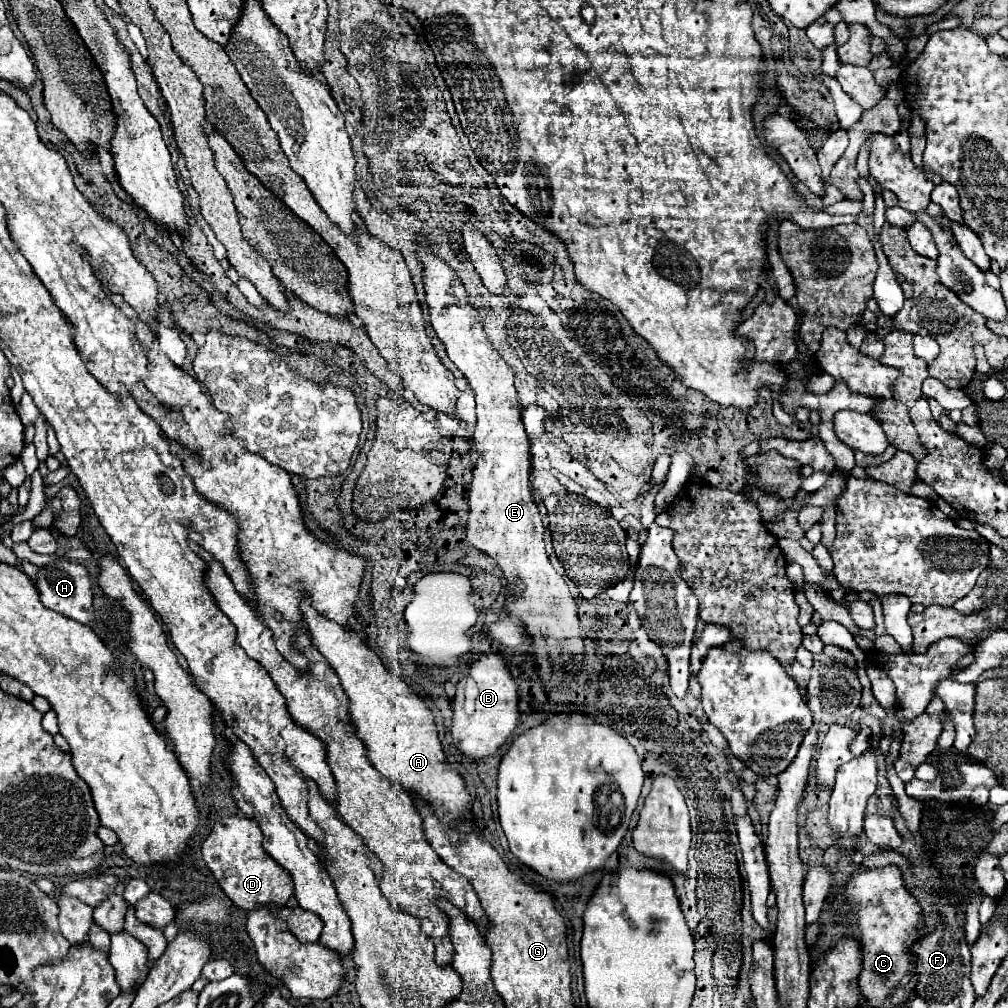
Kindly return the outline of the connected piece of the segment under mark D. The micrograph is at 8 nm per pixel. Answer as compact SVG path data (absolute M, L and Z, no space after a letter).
M229 816L215 822L211 834L203 842L201 854L211 874L219 882L221 890L233 900L235 906L251 912L259 906L269 906L275 902L277 906L285 906L293 896L293 878L285 872L261 846L263 834L255 820Z

